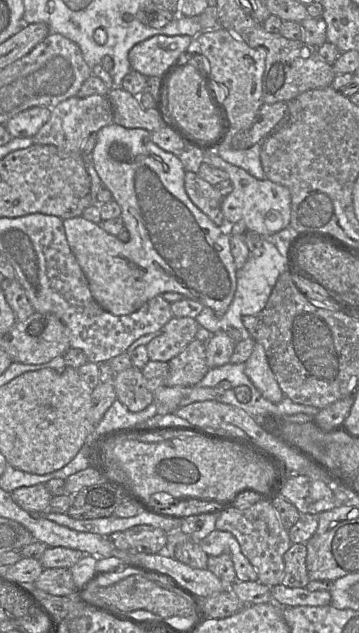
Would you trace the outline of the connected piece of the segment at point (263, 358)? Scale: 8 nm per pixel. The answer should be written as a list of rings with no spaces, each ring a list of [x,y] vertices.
[[[258,342],[245,362],[245,373],[264,398],[272,403],[282,401],[284,394],[270,368],[265,349]]]

